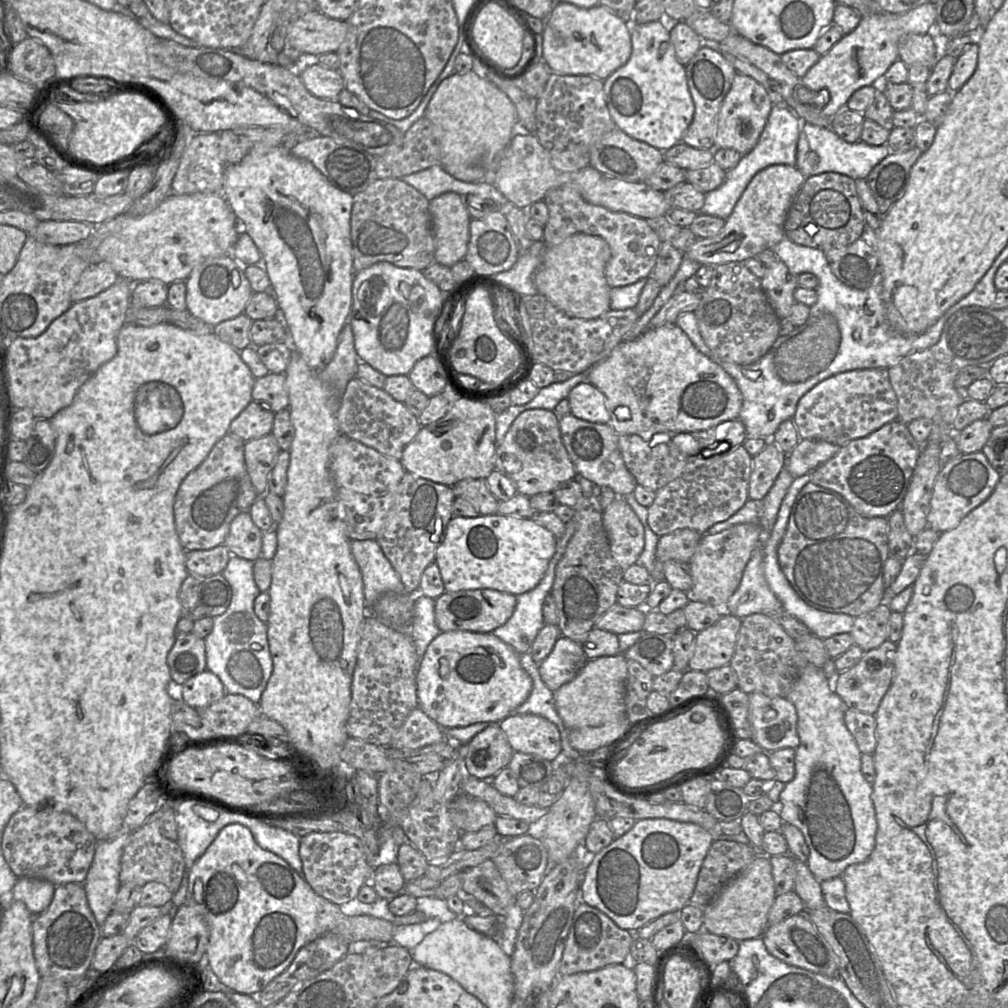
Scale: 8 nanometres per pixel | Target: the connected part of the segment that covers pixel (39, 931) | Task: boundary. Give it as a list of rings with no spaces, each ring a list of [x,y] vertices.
[[[70,882],[56,886],[47,910],[34,915],[32,935],[34,958],[41,979],[53,979],[68,985],[80,978],[91,967],[95,949],[102,938],[83,884]]]

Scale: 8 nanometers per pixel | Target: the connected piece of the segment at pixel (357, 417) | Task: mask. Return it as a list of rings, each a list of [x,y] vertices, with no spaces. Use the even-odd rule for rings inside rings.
[[[358,377],[348,382],[340,398],[337,423],[342,435],[398,460],[421,428],[417,417],[407,410],[404,403],[394,400],[383,389],[378,389]]]

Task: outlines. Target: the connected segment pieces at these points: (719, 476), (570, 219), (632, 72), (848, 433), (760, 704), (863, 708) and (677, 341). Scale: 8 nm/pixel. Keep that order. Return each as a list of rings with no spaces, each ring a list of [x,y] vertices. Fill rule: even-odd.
[[[739,445],[709,464],[669,482],[655,492],[655,499],[648,507],[651,530],[658,537],[685,528],[706,534],[711,526],[731,517],[749,499],[751,470],[752,456]]]
[[[571,185],[551,189],[543,201],[549,210],[549,220],[544,226],[542,239],[546,246],[557,245],[576,233],[600,236],[607,241],[611,249],[611,258],[605,269],[606,280],[611,288],[630,285],[650,276],[662,241],[646,219],[590,204]]]
[[[667,21],[632,24],[631,43],[632,52],[627,63],[603,81],[606,104],[618,129],[660,151],[666,151],[682,141],[695,111],[687,84],[685,65],[676,56]]]
[[[856,369],[851,371],[845,371],[842,373],[838,373],[832,375],[816,385],[814,385],[809,391],[807,391],[798,401],[796,411],[793,417],[794,424],[797,428],[798,435],[800,439],[807,439],[807,440],[821,440],[825,442],[829,442],[835,444],[837,446],[843,446],[847,442],[865,437],[870,433],[874,432],[875,430],[881,428],[883,425],[892,422],[897,419],[898,410],[897,410],[897,397],[896,394],[891,386],[889,381],[888,371],[887,369]]]
[[[763,693],[748,695],[748,718],[753,730],[752,740],[762,747],[764,752],[783,748],[796,749],[800,740],[795,706],[783,697],[768,697]]]
[[[890,640],[878,648],[865,651],[861,660],[851,668],[837,674],[833,681],[834,692],[848,708],[875,715],[894,678],[897,643]]]
[[[675,323],[647,329],[635,339],[620,342],[606,358],[600,360],[589,370],[587,381],[599,388],[604,394],[610,415],[610,425],[614,431],[618,435],[638,435],[646,441],[650,441],[654,434],[660,432],[678,434],[707,430],[721,422],[738,418],[742,406],[742,395],[731,376],[719,364],[698,351],[689,337]]]

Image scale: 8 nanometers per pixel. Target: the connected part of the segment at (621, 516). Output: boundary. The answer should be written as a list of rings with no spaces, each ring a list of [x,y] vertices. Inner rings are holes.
[[[617,497],[602,512],[602,524],[620,568],[625,571],[636,564],[644,549],[644,528],[622,497]]]

